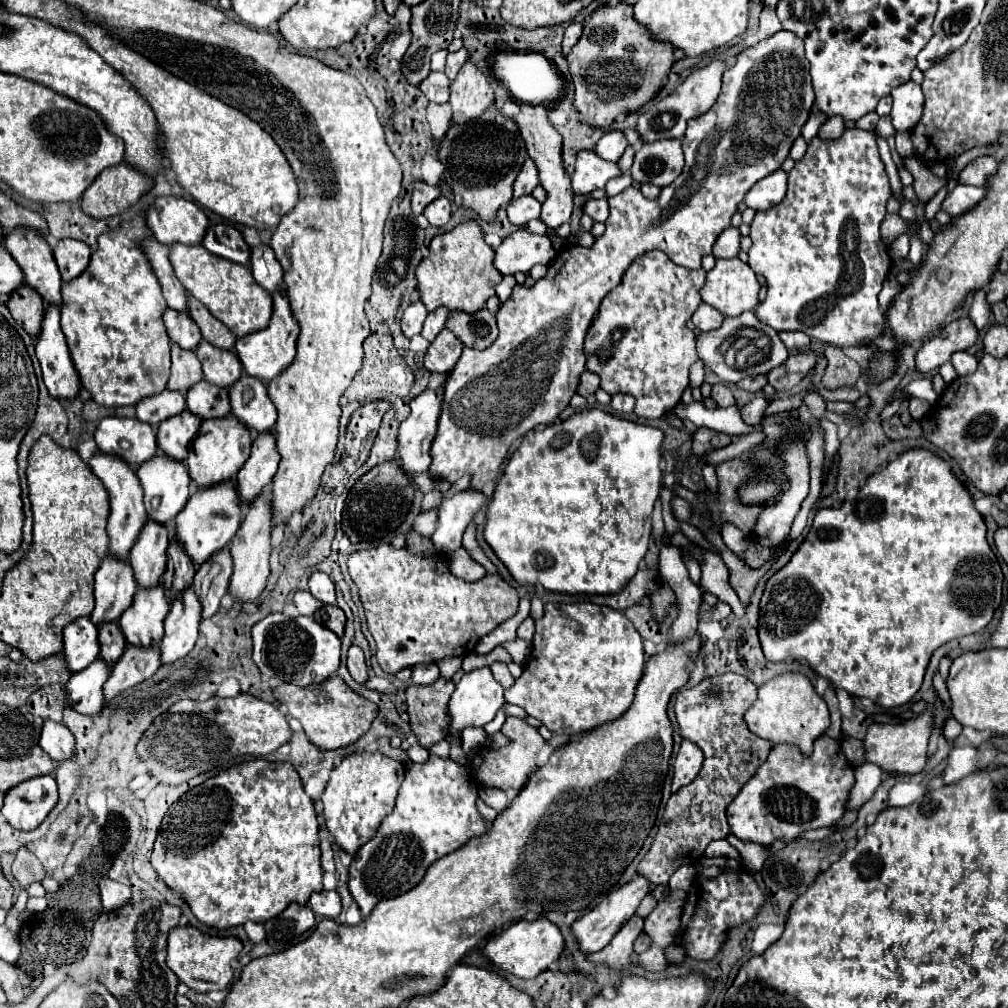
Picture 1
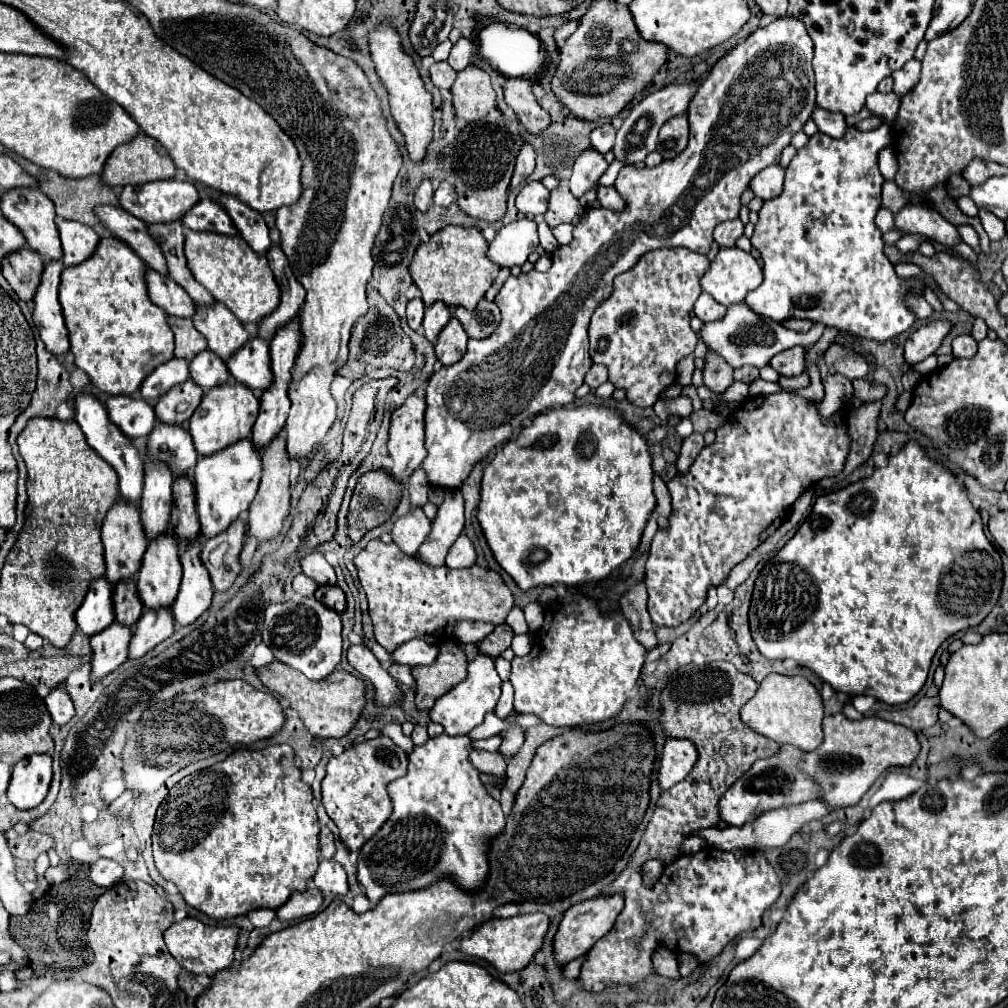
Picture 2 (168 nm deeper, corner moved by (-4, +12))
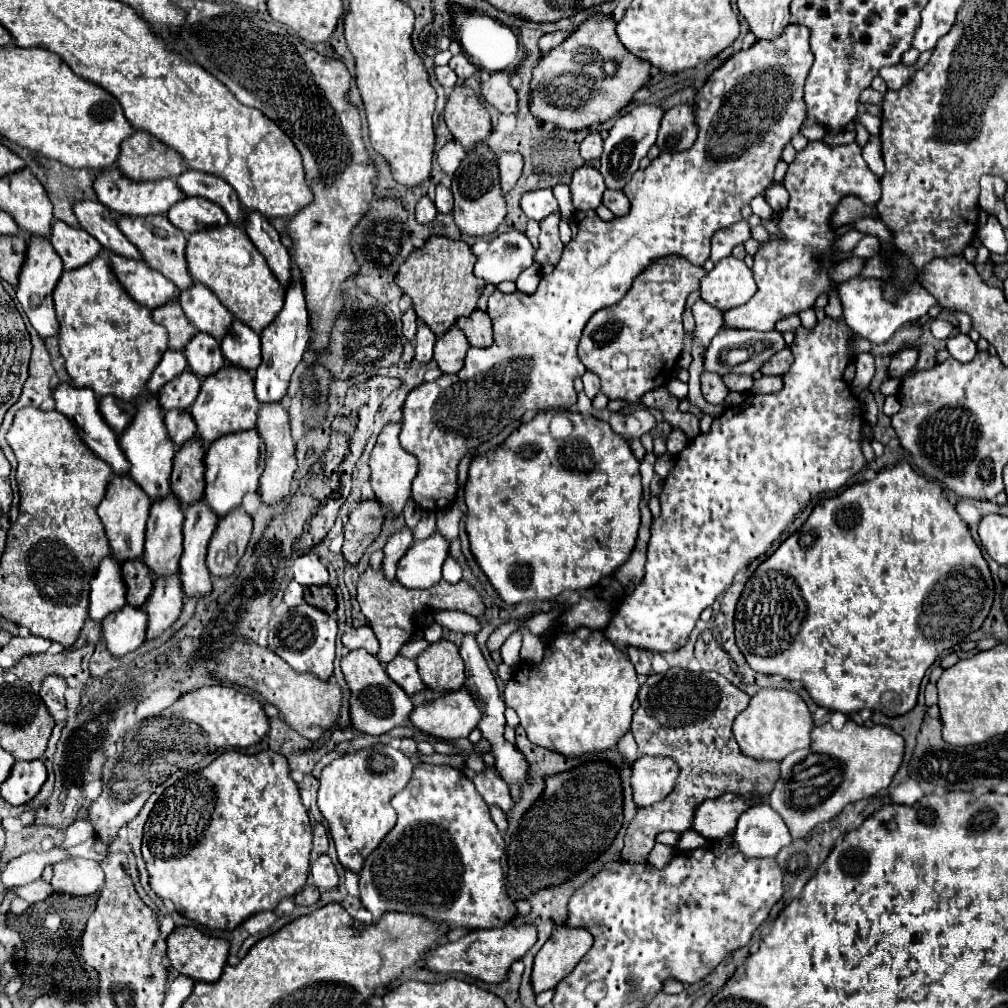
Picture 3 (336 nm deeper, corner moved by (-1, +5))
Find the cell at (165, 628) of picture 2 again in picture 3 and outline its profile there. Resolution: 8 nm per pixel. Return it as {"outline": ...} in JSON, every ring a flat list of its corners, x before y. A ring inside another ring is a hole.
{"outline":[[168,576,168,580,154,580,154,590,146,602,148,634,154,638,176,622,184,604,184,592,180,588,180,576]]}

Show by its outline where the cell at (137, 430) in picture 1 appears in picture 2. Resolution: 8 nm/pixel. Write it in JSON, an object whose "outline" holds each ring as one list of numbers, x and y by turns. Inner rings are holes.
{"outline":[[125,395,111,397,107,403,109,419,131,439,147,437,155,427,155,411,145,399,131,399]]}

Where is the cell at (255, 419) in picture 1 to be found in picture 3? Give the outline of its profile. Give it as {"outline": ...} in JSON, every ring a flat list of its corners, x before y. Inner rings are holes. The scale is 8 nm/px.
{"outline":[[234,320,232,332,224,336,222,354,230,364,236,364,246,370,254,370,260,364,260,336,250,330,244,322]]}

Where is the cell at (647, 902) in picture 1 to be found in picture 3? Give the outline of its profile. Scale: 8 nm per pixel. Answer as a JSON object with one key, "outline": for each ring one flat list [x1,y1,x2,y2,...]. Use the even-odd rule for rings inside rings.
{"outline":[[656,844,654,850,648,854,648,862,656,868,664,868,676,854,676,848,666,846,666,844]]}

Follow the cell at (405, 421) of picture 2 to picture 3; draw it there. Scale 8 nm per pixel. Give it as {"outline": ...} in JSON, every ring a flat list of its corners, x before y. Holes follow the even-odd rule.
{"outline":[[400,422,384,426,382,432,378,434,376,446,370,452,370,484,376,492,376,500,380,502,380,506,386,510,386,514,392,514,392,516,402,514,404,504,410,500,412,480,418,472,418,460,412,454,408,454,398,442,400,426,402,426]]}

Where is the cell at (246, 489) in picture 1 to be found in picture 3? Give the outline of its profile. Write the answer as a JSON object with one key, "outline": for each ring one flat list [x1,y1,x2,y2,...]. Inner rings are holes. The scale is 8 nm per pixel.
{"outline":[[290,282,286,288,286,302,284,302,280,314,260,334,260,338,262,338,262,362,260,362,260,368,256,368,256,398,262,404,280,402,286,396,290,376,292,376,294,368,300,364,302,354,304,354,308,340,310,340,308,320,310,318,308,318,306,300,304,300,304,286,300,282]]}

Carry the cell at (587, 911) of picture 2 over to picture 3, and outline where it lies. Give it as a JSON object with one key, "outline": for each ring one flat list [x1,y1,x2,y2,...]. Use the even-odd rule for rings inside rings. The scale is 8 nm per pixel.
{"outline":[[558,926,550,940,540,948,534,958,534,968,530,976,532,992,540,994,554,988,572,968,580,962,580,956,592,946,592,936,584,928,564,928]]}

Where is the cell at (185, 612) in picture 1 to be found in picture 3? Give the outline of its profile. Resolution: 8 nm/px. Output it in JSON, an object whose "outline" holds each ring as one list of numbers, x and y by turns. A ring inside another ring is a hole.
{"outline":[[204,498,184,508,184,554,180,558,180,578,186,598,206,596,212,590,210,572,206,566,206,546,218,524,216,516,208,512]]}

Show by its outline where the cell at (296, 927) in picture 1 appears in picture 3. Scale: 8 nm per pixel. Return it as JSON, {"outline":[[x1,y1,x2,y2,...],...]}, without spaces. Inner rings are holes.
{"outline":[[304,886,304,890,294,896,296,904,300,904,300,906,312,906,318,902,318,898,320,898,320,892,314,886]]}

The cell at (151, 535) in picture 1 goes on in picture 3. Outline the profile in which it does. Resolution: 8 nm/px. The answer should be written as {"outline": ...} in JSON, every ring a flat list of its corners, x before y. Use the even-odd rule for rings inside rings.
{"outline":[[148,394,146,398,136,398,136,416,132,418,132,424,118,436,118,446,126,454,130,462,130,476,148,492,152,500,160,496,170,494,170,472,172,472,172,458,174,448,168,440,168,432,164,428,164,410,160,408,160,402,156,400,156,394]]}

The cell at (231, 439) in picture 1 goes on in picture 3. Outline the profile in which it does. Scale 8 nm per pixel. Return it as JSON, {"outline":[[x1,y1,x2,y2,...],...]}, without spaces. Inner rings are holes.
{"outline":[[226,364,218,372,202,380,200,392,192,402,190,414,198,424,198,438,204,442,204,446,208,446,210,442,224,434,250,430,256,426,256,410,260,408,260,402,256,400,252,384,254,384,252,372,244,372,234,364]]}

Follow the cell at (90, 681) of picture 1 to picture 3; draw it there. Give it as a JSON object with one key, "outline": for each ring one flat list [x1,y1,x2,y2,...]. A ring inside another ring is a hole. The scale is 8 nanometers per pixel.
{"outline":[[126,604,124,610,114,612,108,620,102,620,102,640,114,656,124,656,146,640,146,626,148,616,144,616,144,608]]}

